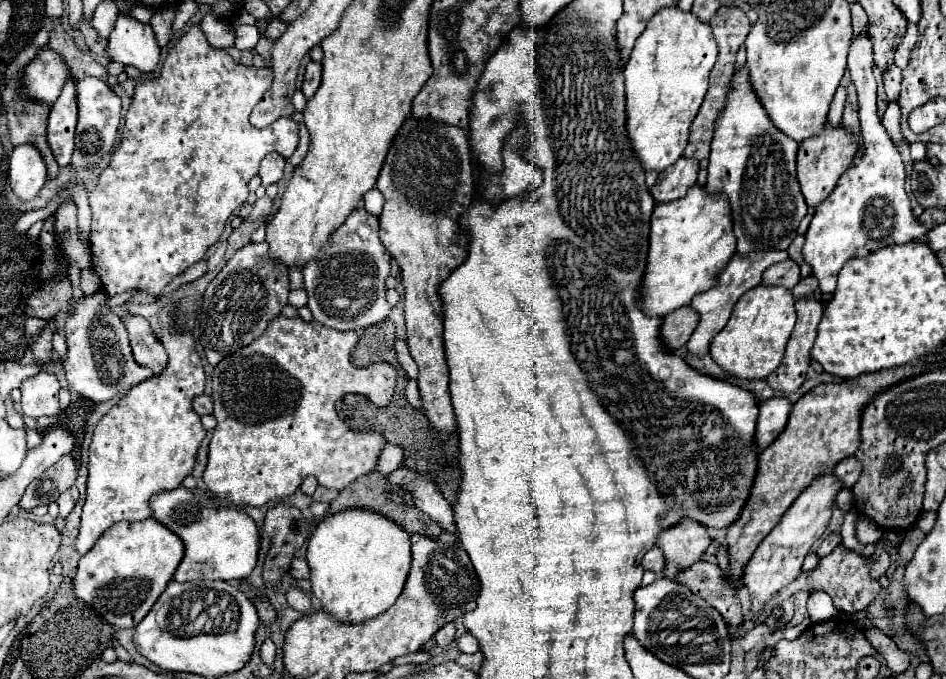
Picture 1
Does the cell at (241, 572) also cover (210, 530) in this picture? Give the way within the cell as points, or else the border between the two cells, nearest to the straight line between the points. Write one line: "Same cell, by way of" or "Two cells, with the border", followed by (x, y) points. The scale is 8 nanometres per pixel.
Same cell, by way of (232, 567)

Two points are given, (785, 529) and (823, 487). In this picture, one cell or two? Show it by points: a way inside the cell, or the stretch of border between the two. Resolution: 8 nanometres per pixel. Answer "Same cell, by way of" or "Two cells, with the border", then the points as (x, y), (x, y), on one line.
Same cell, by way of (804, 520)

